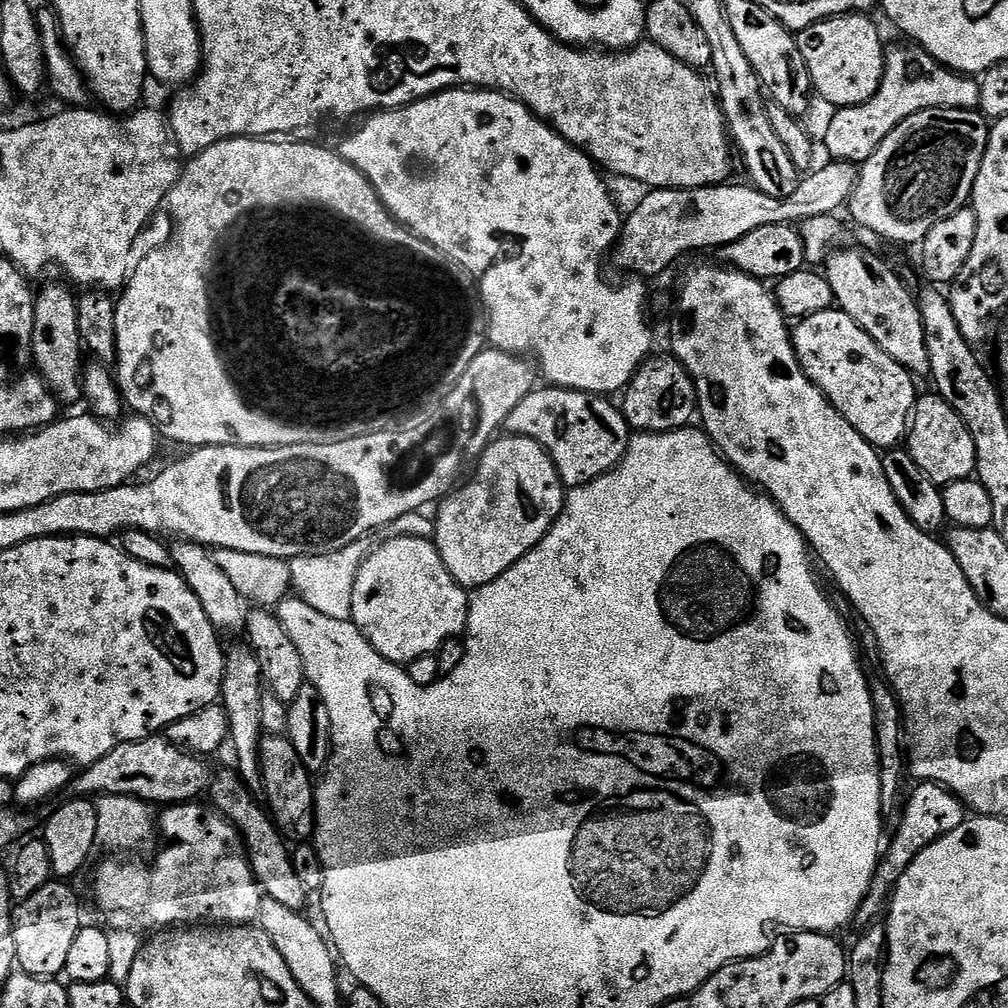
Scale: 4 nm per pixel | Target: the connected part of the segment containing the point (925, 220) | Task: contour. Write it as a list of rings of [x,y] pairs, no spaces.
[[[927,108],[910,118],[906,118],[906,122],[902,122],[895,128],[878,146],[878,150],[874,150],[872,157],[864,161],[856,178],[856,189],[853,190],[852,198],[846,205],[847,211],[852,211],[853,218],[862,227],[869,228],[874,235],[881,236],[884,240],[893,240],[896,244],[919,245],[926,238],[926,234],[930,234],[930,230],[935,224],[942,222],[942,218],[950,218],[950,214],[954,214],[959,208],[965,207],[971,201],[972,187],[978,178],[978,170],[982,166],[982,158],[986,154],[989,131],[989,121],[981,116],[979,111],[971,108],[966,110],[958,110],[957,108]]]

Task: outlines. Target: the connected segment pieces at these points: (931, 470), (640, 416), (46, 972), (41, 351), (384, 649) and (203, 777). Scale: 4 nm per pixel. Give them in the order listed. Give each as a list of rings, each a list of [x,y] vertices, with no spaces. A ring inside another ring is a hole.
[[[935,394],[921,395],[917,399],[906,433],[906,451],[914,458],[914,462],[918,462],[918,466],[922,466],[928,477],[941,486],[967,480],[976,471],[974,438],[970,438],[966,422],[962,422],[953,408]]]
[[[671,354],[653,355],[640,365],[622,393],[622,411],[629,429],[641,432],[673,432],[687,428],[698,412],[696,384],[683,364]]]
[[[68,882],[42,886],[30,898],[19,901],[12,910],[12,933],[19,971],[27,976],[56,978],[63,973],[70,945],[82,926],[80,900]]]
[[[67,283],[64,284],[48,284],[41,292],[39,289],[35,293],[32,359],[35,371],[43,376],[57,401],[64,403],[65,400],[66,403],[72,404],[82,396],[82,345],[78,330],[77,297],[72,296],[73,289]]]
[[[398,537],[379,546],[361,564],[357,581],[354,582],[353,610],[351,621],[392,664],[406,666],[414,658],[439,653],[447,640],[457,639],[468,626],[469,593],[446,570],[435,543],[422,537]]]
[[[167,735],[148,736],[145,740],[126,742],[98,762],[87,765],[73,779],[70,788],[77,797],[133,796],[153,806],[186,804],[209,791],[214,771],[207,759],[182,750],[169,742]]]

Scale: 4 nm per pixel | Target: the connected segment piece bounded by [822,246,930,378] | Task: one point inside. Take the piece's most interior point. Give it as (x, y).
(865, 288)

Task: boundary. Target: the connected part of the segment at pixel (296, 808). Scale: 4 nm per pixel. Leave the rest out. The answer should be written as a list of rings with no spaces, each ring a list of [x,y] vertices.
[[[265,735],[260,742],[260,765],[264,782],[263,797],[272,823],[292,842],[308,842],[316,831],[316,790],[313,773],[308,772],[298,758],[287,735]]]

